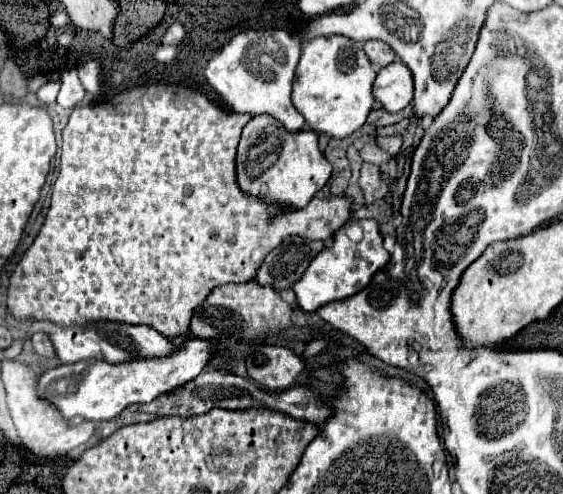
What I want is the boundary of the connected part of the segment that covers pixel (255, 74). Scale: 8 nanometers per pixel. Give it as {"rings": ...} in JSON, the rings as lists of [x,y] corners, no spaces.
{"rings":[[[246,29],[230,39],[228,45],[224,45],[204,67],[204,77],[212,91],[218,93],[222,105],[226,105],[234,113],[248,113],[248,115],[272,115],[278,119],[288,131],[296,133],[304,129],[304,117],[296,111],[292,105],[290,93],[292,93],[292,81],[294,81],[294,69],[300,59],[300,37],[294,33],[288,33],[284,29]]]}

